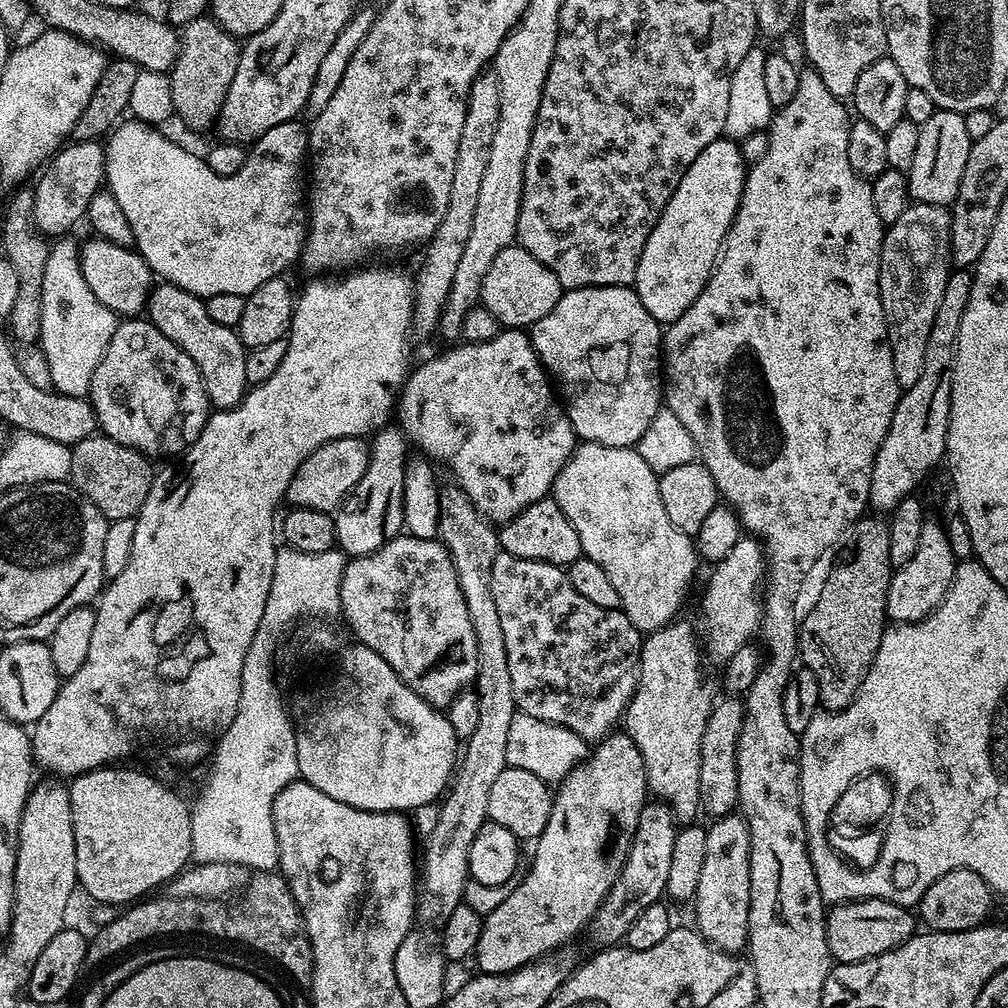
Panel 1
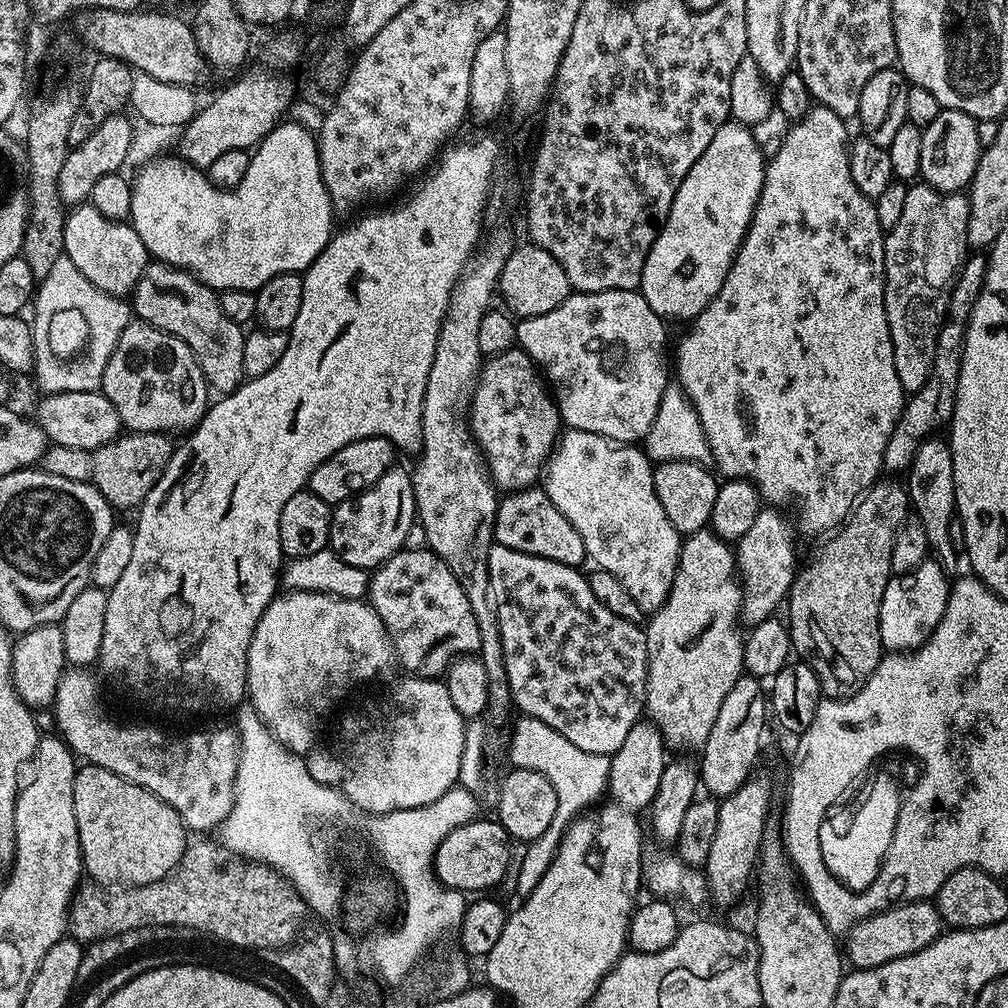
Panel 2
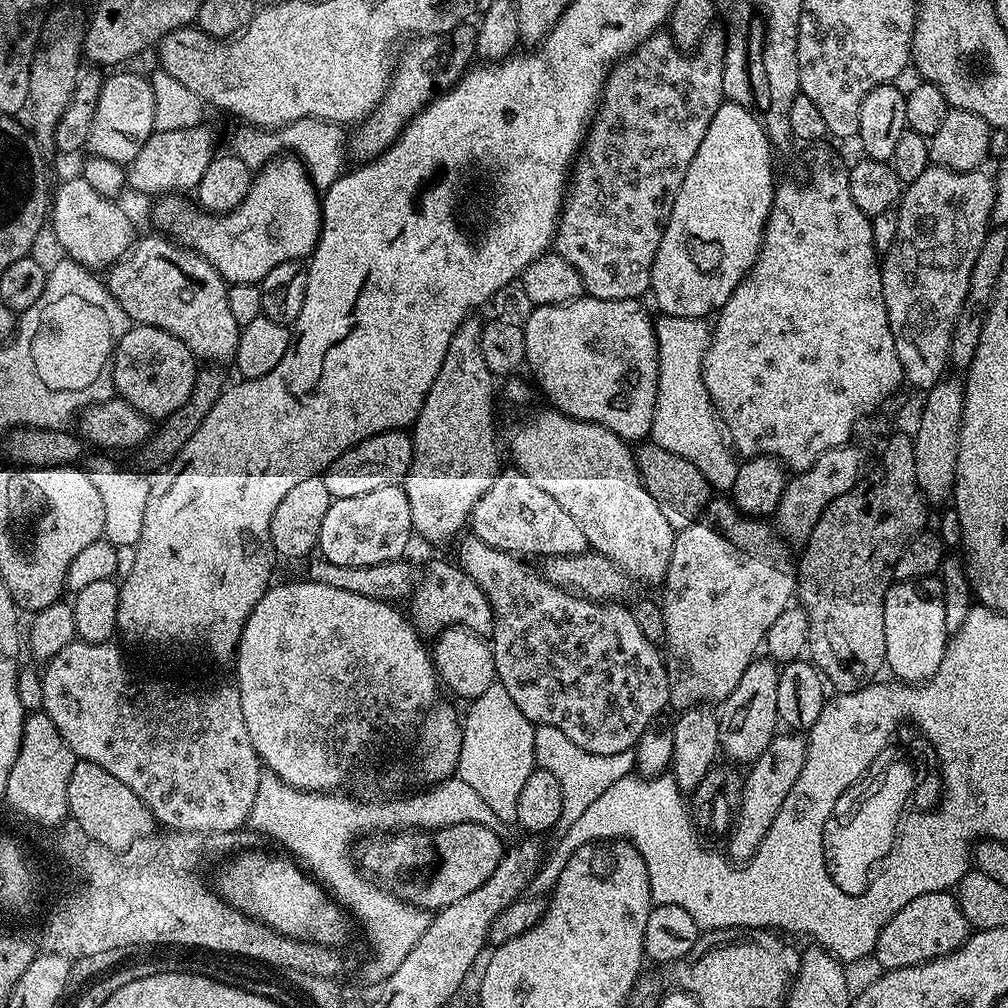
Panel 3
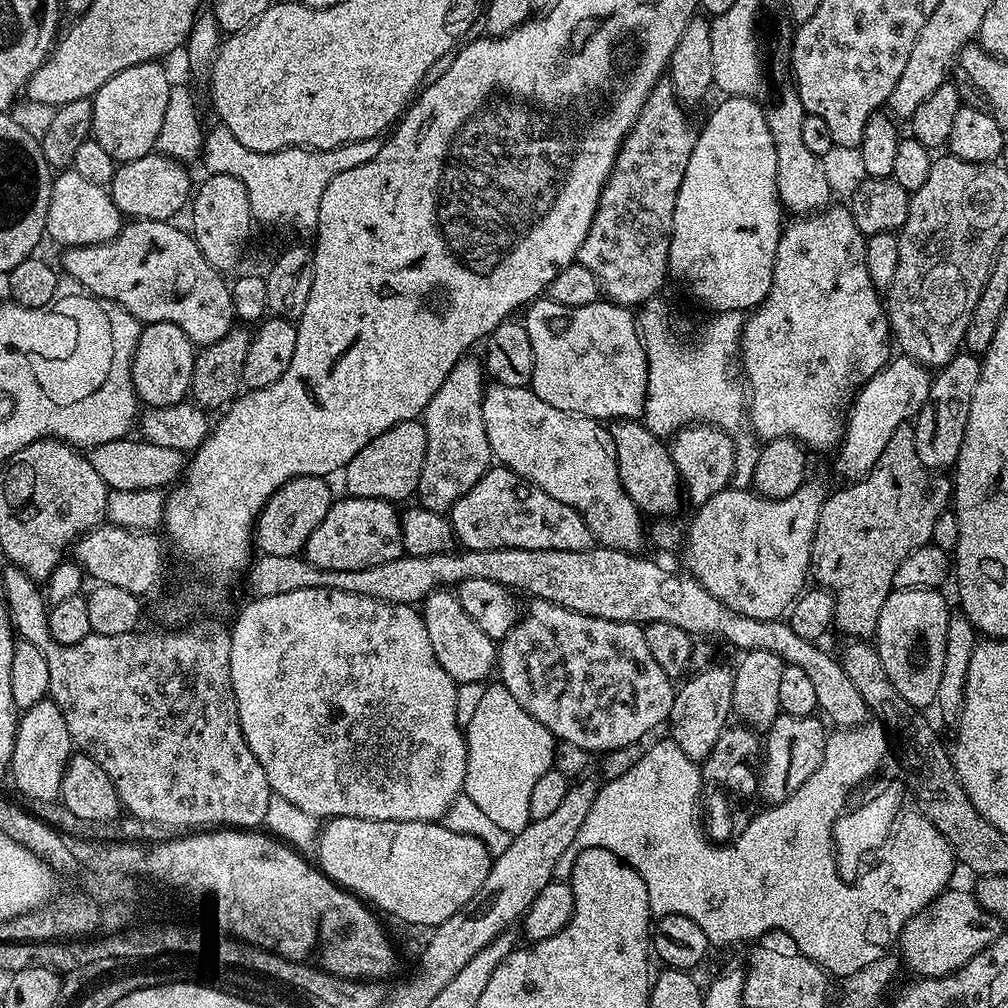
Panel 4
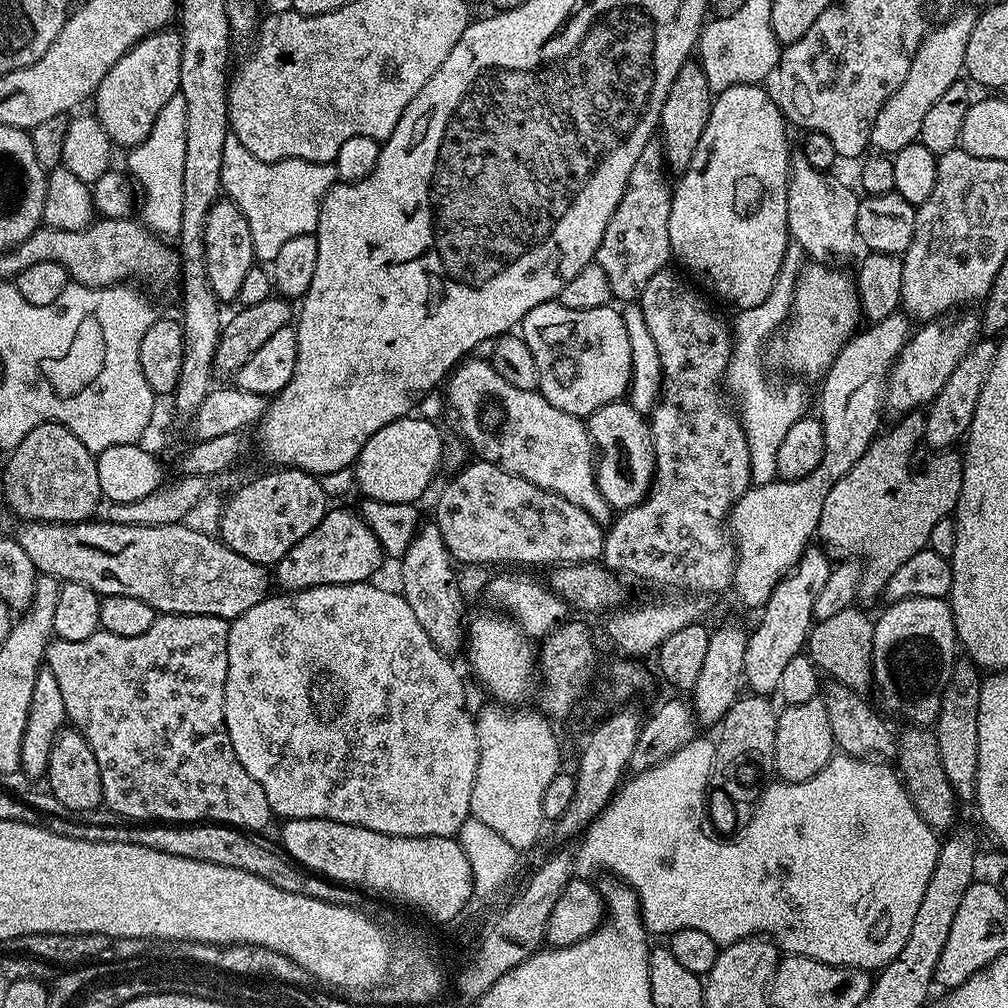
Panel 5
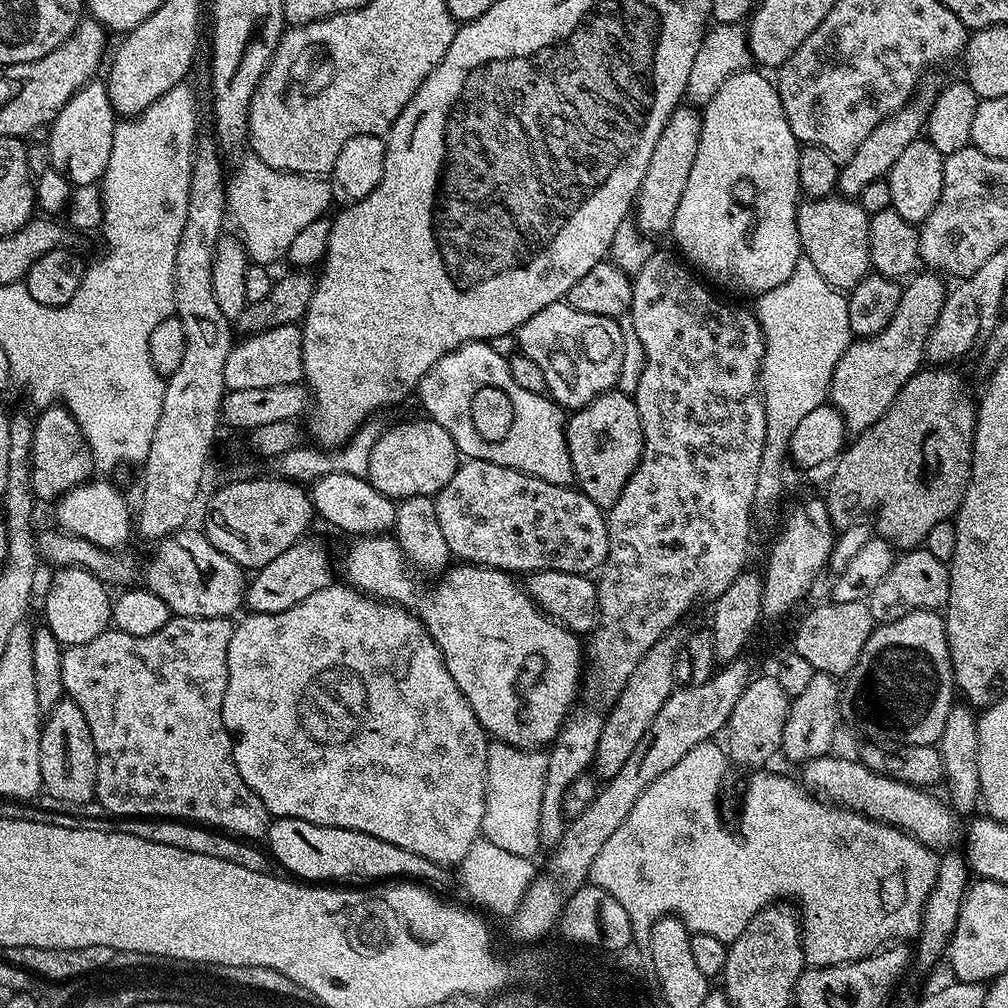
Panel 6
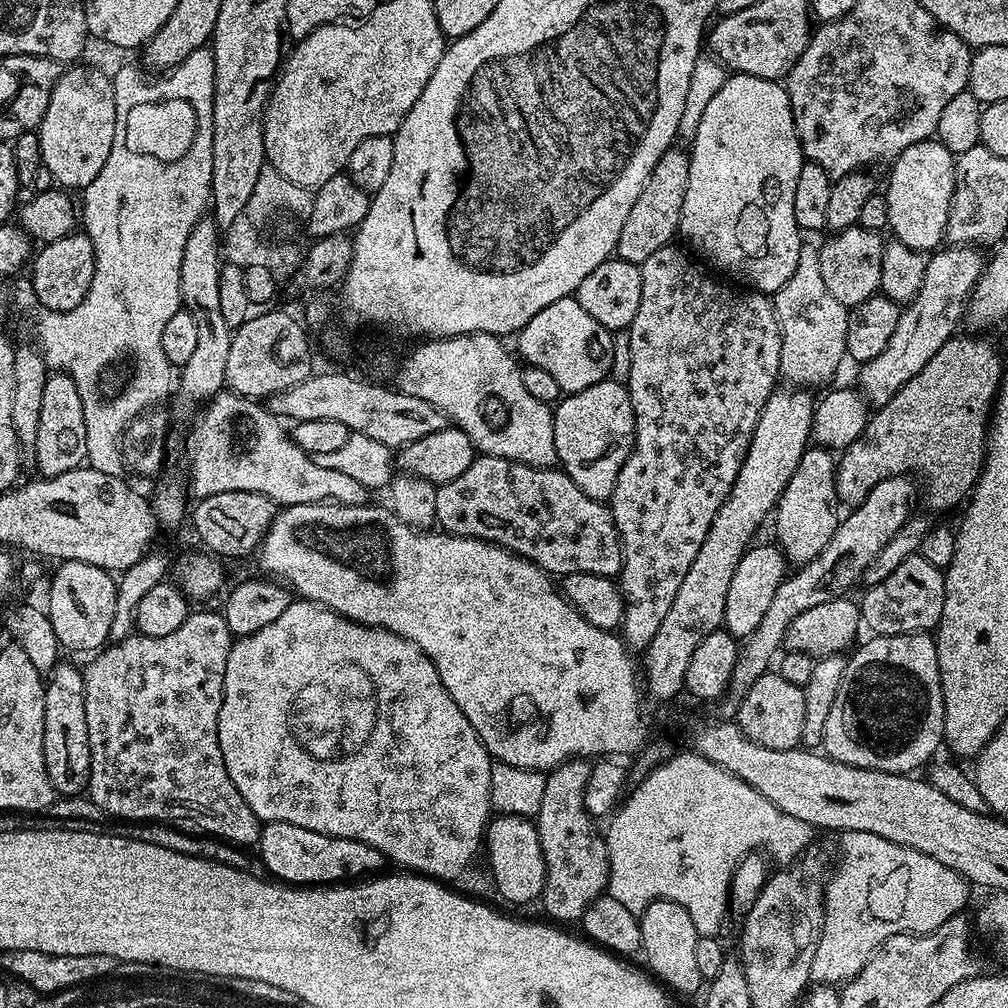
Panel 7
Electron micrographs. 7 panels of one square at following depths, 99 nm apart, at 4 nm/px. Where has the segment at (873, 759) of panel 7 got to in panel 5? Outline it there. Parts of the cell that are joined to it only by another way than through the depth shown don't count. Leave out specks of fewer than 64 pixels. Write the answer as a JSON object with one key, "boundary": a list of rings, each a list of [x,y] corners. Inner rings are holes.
{"boundary":[[[906,598],[893,600],[887,607],[874,620],[872,679],[888,699],[888,708],[894,715],[912,726],[931,725],[958,659],[952,605],[944,598]]]}

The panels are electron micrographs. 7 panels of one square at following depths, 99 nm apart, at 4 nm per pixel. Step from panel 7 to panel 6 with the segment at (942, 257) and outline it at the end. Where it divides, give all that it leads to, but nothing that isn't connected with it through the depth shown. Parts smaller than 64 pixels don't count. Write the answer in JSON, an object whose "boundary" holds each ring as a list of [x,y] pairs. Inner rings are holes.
{"boundary":[[[922,272],[913,275],[907,281],[908,288],[906,284],[901,291],[898,310],[894,310],[890,326],[873,336],[853,339],[846,354],[838,358],[838,366],[834,366],[830,403],[840,411],[849,433],[859,434],[874,426],[874,422],[886,414],[901,386],[925,363],[928,339],[944,305],[946,287],[937,273]]]}

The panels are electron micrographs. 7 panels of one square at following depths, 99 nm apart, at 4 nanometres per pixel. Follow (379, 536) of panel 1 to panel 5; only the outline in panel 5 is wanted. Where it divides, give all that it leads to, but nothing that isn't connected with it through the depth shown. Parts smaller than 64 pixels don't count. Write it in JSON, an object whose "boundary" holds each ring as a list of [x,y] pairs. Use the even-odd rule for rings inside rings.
{"boundary":[[[333,507],[322,518],[322,522],[318,522],[318,526],[314,526],[314,530],[310,530],[310,534],[302,538],[302,542],[298,542],[298,546],[294,546],[275,564],[274,580],[284,587],[281,589],[285,593],[301,592],[304,588],[323,584],[363,584],[375,577],[372,575],[379,570],[380,563],[385,563],[385,560],[384,547],[378,542],[374,530],[365,522],[363,515],[356,513],[355,516],[344,508]]]}

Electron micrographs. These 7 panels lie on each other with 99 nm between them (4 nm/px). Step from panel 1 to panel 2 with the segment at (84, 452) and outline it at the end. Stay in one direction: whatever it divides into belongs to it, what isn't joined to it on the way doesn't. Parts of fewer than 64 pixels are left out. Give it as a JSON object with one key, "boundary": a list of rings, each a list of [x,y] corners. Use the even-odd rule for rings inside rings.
{"boundary":[[[128,432],[117,436],[109,444],[104,444],[91,453],[91,483],[95,484],[113,509],[139,509],[146,494],[150,494],[170,462],[174,451],[172,439],[171,435],[162,432]]]}

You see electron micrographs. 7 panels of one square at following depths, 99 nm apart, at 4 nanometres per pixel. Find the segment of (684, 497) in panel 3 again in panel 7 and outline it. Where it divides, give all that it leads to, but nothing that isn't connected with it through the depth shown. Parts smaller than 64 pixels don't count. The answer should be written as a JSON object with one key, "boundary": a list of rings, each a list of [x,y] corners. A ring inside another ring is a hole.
{"boundary":[[[609,378],[594,386],[586,386],[586,390],[567,393],[555,405],[552,421],[554,422],[554,450],[559,467],[572,479],[574,486],[582,490],[582,494],[601,502],[611,501],[614,486],[618,482],[618,474],[634,446],[636,437],[634,406],[630,402],[627,387],[621,381]]]}

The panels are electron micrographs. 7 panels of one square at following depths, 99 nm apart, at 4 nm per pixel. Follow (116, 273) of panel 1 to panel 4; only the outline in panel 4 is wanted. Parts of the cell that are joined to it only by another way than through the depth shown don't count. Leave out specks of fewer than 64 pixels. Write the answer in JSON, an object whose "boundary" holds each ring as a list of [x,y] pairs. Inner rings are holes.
{"boundary":[[[63,169],[54,177],[50,207],[47,210],[47,235],[53,236],[64,248],[81,248],[110,242],[120,232],[124,215],[113,202],[105,185],[89,182],[72,169]]]}

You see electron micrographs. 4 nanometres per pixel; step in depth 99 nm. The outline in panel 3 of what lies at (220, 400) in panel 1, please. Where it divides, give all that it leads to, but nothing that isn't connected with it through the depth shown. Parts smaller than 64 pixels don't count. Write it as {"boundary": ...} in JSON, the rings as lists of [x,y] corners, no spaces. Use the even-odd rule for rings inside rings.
{"boundary":[[[164,234],[156,236],[141,235],[133,243],[127,256],[123,256],[117,264],[113,264],[106,272],[106,287],[108,293],[115,298],[118,306],[128,315],[129,321],[146,326],[155,326],[174,334],[192,351],[192,355],[200,362],[211,362],[216,366],[224,366],[235,361],[238,350],[238,338],[241,325],[234,322],[230,302],[228,301],[228,284],[202,258],[200,253],[181,246],[175,239]]]}

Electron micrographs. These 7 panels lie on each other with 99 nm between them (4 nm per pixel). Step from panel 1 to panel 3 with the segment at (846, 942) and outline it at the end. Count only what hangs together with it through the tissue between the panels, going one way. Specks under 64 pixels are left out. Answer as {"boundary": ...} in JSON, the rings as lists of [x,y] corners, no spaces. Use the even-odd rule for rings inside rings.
{"boundary":[[[951,891],[922,894],[906,903],[878,934],[874,959],[881,964],[881,969],[891,970],[923,964],[926,960],[937,960],[948,952],[962,947],[970,935],[970,925],[966,914],[958,906]]]}

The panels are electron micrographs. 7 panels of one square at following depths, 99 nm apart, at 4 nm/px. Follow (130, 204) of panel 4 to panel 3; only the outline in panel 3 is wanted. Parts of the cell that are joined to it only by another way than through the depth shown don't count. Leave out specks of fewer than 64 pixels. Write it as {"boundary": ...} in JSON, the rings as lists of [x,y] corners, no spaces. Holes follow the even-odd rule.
{"boundary":[[[204,127],[153,132],[146,146],[142,146],[138,158],[134,158],[127,169],[130,188],[144,196],[156,196],[155,198],[164,198],[169,194],[191,193],[198,186],[198,182],[202,182],[206,166],[210,166],[212,157],[218,152],[215,134]]]}

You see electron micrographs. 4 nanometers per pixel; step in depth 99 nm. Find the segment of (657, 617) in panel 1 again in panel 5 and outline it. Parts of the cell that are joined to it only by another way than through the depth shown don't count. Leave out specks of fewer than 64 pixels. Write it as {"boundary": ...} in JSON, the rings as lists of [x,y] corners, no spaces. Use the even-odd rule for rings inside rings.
{"boundary":[[[468,358],[463,361],[447,377],[446,389],[448,388],[448,404],[452,407],[454,415],[460,419],[460,432],[468,439],[470,447],[476,451],[475,455],[479,459],[498,464],[501,468],[505,468],[510,474],[526,478],[526,482],[534,482],[534,486],[542,486],[542,490],[550,490],[554,494],[558,494],[562,498],[566,498],[566,502],[574,502],[574,506],[582,506],[582,510],[586,510],[586,514],[590,514],[590,518],[594,518],[602,526],[611,525],[614,519],[614,510],[606,502],[606,498],[602,498],[602,494],[598,490],[598,482],[596,481],[596,461],[594,459],[594,449],[592,447],[592,439],[588,437],[588,425],[583,419],[574,414],[566,414],[566,410],[558,410],[558,406],[550,406],[550,402],[546,402],[546,398],[541,396],[539,391],[531,392],[530,390],[518,390],[518,386],[510,386],[510,382],[506,382],[506,378],[502,378],[502,374],[498,374],[498,370],[494,370],[494,366],[487,359],[472,360],[476,358]]]}

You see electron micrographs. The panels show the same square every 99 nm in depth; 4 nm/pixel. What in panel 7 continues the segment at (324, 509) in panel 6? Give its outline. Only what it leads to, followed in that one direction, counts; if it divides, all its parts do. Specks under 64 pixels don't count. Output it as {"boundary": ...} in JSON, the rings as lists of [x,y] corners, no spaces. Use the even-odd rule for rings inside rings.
{"boundary":[[[221,390],[207,401],[206,406],[200,412],[200,417],[192,424],[192,433],[188,436],[188,464],[192,467],[192,484],[190,483],[190,492],[193,497],[203,498],[205,496],[213,496],[214,494],[222,494],[223,492],[257,492],[266,498],[270,498],[273,504],[277,506],[287,506],[289,504],[322,504],[325,502],[335,502],[337,504],[345,504],[346,506],[358,506],[359,504],[369,503],[370,491],[369,488],[358,482],[357,479],[350,478],[347,474],[342,474],[341,471],[326,469],[318,466],[313,460],[313,457],[302,451],[296,445],[291,435],[283,428],[281,417],[276,416],[273,412],[269,412],[267,407],[259,399],[240,396],[231,390]]]}

